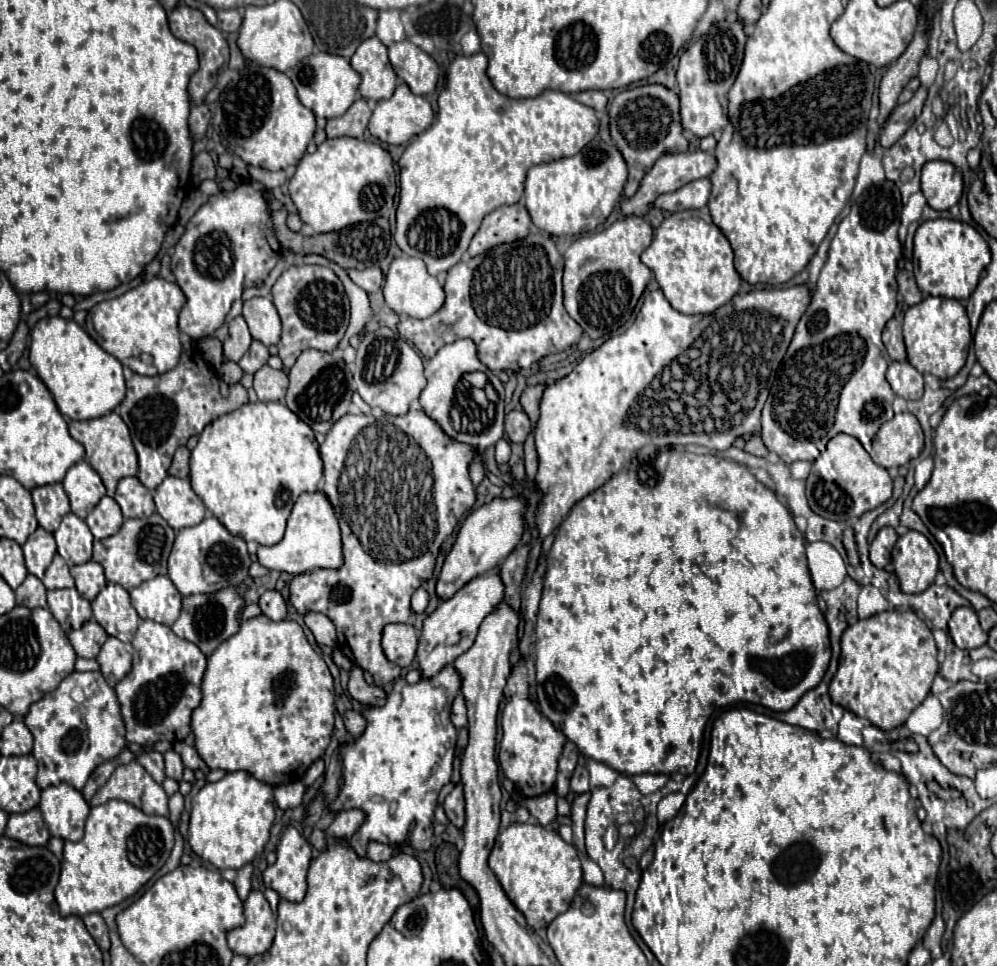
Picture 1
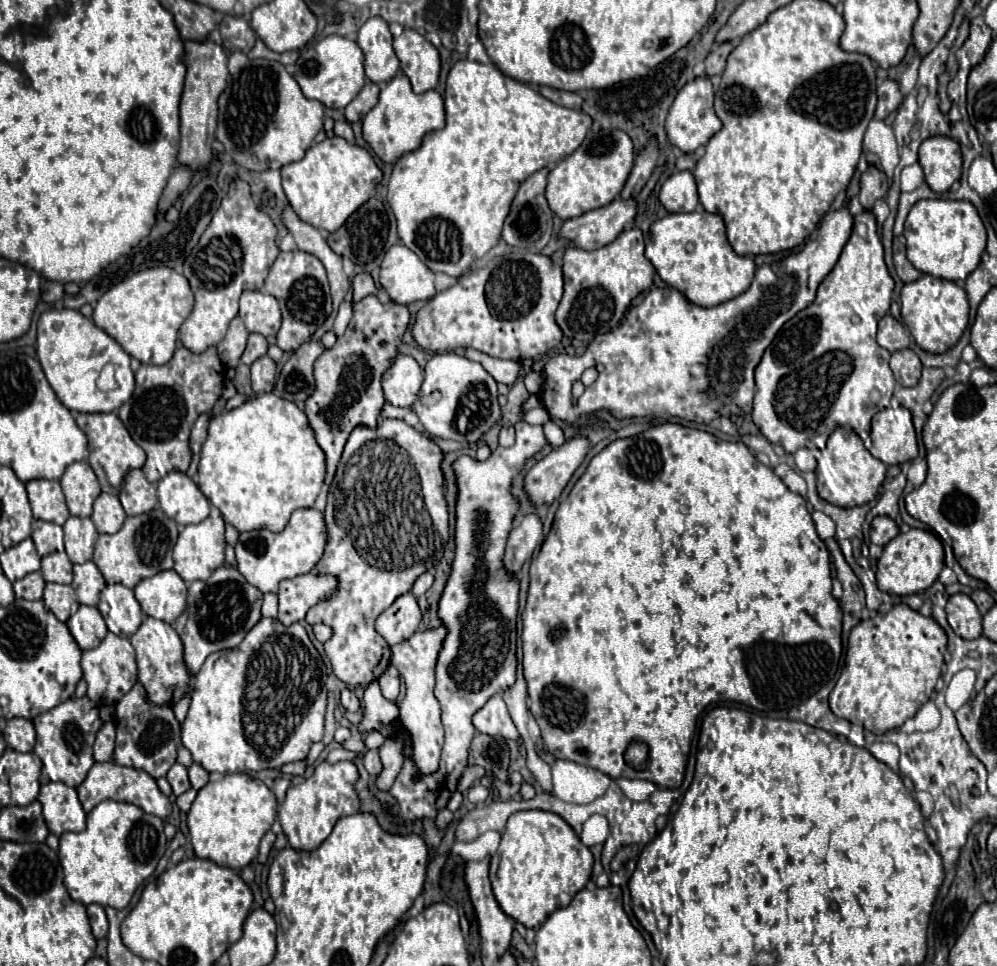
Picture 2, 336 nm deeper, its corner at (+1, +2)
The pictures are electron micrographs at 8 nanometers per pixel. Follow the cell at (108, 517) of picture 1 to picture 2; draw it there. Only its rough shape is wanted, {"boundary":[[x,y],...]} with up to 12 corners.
{"boundary":[[102,492],[90,518],[100,534],[122,528],[126,512],[116,494]]}

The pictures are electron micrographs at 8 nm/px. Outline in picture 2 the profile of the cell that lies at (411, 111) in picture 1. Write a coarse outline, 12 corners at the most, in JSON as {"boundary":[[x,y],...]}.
{"boundary":[[404,74],[362,120],[386,164],[444,128],[444,98],[416,94]]}

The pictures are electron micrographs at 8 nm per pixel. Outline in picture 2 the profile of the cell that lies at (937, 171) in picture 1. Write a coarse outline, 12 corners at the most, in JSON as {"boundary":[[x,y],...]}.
{"boundary":[[950,136],[920,144],[926,184],[946,192],[960,180],[960,146]]}

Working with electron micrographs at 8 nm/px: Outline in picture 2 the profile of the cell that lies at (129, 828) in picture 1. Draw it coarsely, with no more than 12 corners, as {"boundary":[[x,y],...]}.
{"boundary":[[104,800],[60,836],[72,900],[126,908],[164,822]]}

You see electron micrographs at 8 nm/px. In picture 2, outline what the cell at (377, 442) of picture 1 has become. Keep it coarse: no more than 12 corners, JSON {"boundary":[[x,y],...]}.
{"boundary":[[358,426],[328,488],[316,570],[336,678],[390,664],[374,620],[448,540],[442,450]]}

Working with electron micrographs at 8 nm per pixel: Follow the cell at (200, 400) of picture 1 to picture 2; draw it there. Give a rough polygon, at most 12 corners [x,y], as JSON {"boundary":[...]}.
{"boundary":[[216,348],[142,364],[118,418],[150,482],[186,472],[222,394]]}

